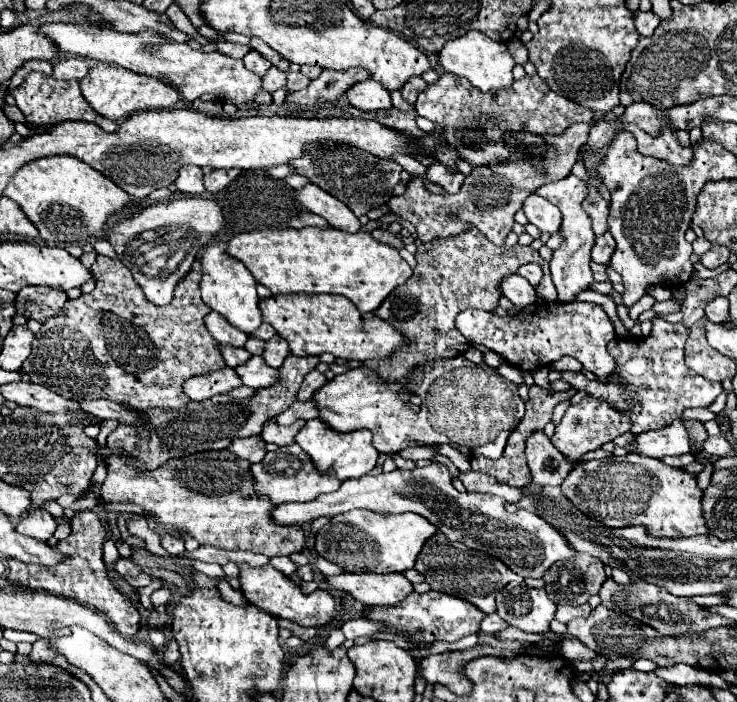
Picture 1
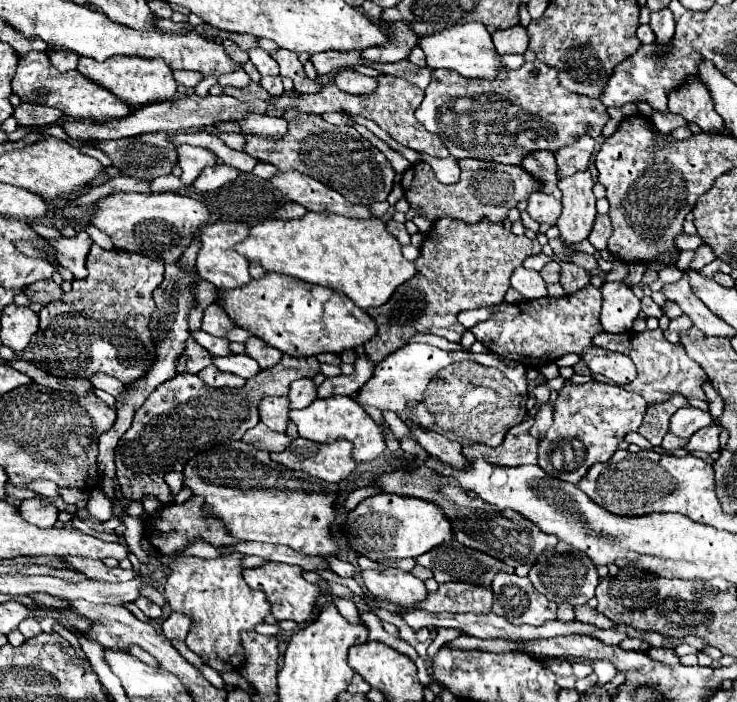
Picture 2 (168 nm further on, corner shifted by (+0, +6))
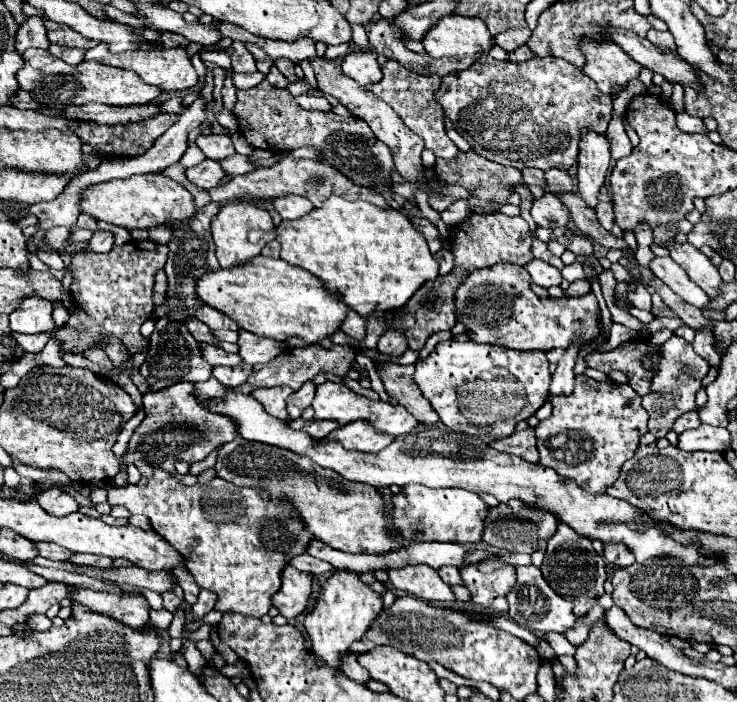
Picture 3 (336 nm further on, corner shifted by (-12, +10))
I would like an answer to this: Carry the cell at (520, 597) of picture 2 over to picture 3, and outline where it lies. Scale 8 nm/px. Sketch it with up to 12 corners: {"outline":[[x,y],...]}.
{"outline":[[516,566],[508,616],[534,632],[574,628],[572,602],[540,568]]}

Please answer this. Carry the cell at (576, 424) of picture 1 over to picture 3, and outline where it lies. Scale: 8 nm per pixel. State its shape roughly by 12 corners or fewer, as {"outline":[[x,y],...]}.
{"outline":[[576,376],[534,428],[540,464],[604,494],[648,432],[626,384]]}

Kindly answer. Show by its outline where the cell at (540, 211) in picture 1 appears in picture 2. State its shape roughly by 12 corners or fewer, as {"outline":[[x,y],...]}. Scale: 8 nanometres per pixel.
{"outline":[[544,192],[528,198],[526,212],[536,222],[556,224],[560,200]]}

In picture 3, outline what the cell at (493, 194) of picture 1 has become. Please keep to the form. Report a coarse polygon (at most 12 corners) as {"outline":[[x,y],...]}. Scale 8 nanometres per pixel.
{"outline":[[474,150],[436,160],[448,184],[474,190],[470,206],[492,214],[506,204],[518,168],[490,162]]}

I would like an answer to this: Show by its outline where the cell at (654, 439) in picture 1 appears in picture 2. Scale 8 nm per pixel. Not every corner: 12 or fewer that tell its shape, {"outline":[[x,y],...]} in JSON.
{"outline":[[680,408],[668,432],[688,440],[710,426],[712,416],[698,408]]}

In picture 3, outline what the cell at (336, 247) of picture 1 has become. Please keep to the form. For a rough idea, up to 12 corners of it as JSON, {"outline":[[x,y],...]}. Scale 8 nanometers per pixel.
{"outline":[[332,196],[282,222],[282,260],[364,318],[438,262],[398,210]]}

